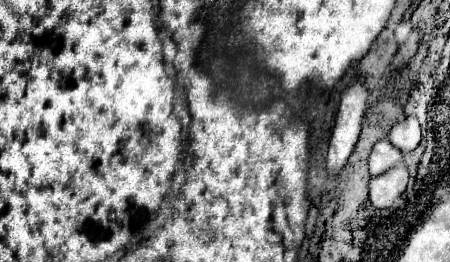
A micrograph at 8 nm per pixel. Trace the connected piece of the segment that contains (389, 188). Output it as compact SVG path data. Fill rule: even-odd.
M404 162L396 164L388 172L370 180L370 200L374 208L390 208L396 198L406 190L408 168Z

